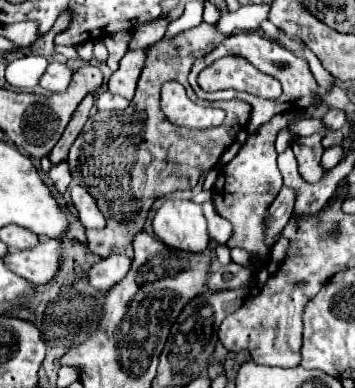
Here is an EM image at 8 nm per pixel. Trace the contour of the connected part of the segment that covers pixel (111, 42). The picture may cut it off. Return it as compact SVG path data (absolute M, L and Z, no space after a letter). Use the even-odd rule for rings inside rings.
M116 32L116 34L108 34L102 38L108 48L108 66L110 68L118 68L120 58L128 52L130 36L132 36L130 32Z

